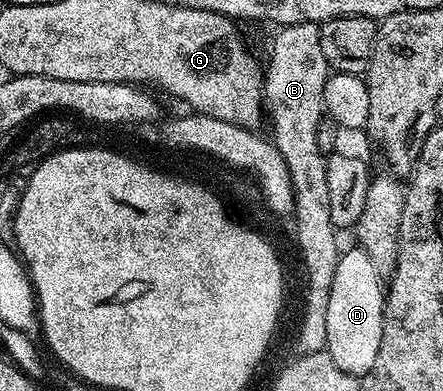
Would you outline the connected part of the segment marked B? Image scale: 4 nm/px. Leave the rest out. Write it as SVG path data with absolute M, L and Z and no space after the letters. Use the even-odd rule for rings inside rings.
M316 23L279 26L274 48L270 51L270 64L264 67L264 107L268 112L269 134L275 149L288 165L293 184L298 184L299 235L302 247L305 247L306 265L310 266L310 275L313 275L309 314L297 346L303 354L325 350L329 294L340 254L338 239L334 236L332 209L328 209L327 156L323 155L320 145L316 145L316 129L324 118L324 85L326 76L331 74L320 49L318 28Z

